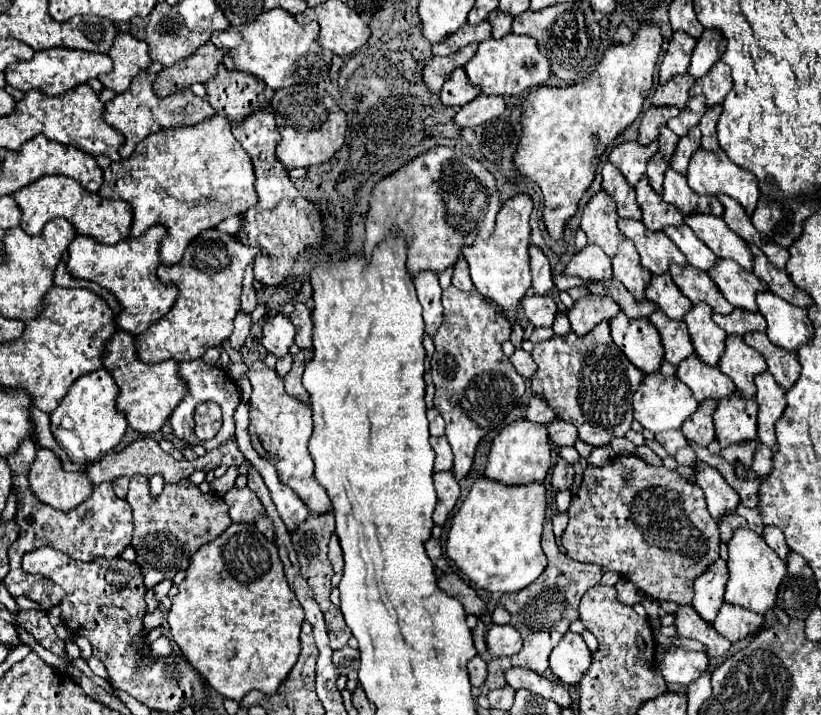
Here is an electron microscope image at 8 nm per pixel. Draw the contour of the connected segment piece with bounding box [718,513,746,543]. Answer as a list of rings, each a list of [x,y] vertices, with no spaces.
[[[736,513],[732,515],[724,515],[724,519],[720,521],[720,537],[722,537],[722,543],[726,543],[728,539],[732,539],[732,533],[738,529],[738,527],[746,527],[746,521]]]

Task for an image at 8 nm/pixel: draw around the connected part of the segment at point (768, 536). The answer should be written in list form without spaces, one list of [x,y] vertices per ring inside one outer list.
[[[766,527],[766,529],[764,529],[764,539],[766,539],[766,543],[776,551],[776,555],[780,555],[784,561],[788,559],[790,549],[786,547],[784,535],[782,535],[778,529],[770,529],[770,527]]]

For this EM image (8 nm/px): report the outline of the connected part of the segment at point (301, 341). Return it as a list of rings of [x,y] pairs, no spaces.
[[[302,303],[294,305],[294,313],[290,315],[292,325],[296,327],[296,345],[300,349],[312,349],[312,319],[310,309]]]

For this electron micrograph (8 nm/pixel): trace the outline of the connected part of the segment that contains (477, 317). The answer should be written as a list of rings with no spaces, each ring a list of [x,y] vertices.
[[[448,287],[442,291],[444,323],[434,335],[436,351],[432,355],[432,379],[436,387],[434,407],[446,421],[446,439],[454,451],[452,473],[456,481],[464,479],[474,463],[476,447],[482,437],[500,427],[504,417],[520,403],[524,379],[502,353],[502,343],[510,339],[512,325],[472,289],[468,293]]]

